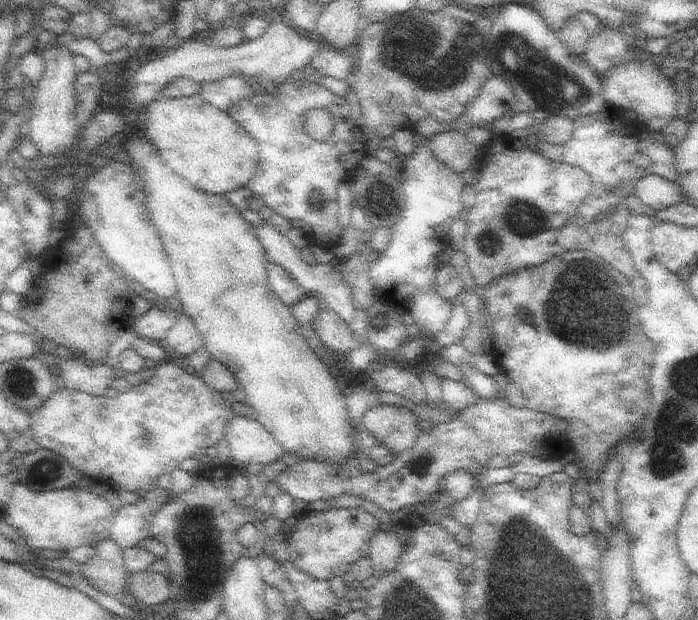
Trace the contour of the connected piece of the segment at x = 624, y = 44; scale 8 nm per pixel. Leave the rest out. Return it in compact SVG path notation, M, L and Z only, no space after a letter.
M608 25L602 26L603 30L599 34L590 37L584 54L584 61L600 78L606 77L614 64L622 62L626 54L632 53L634 47L634 38L618 30L612 30Z

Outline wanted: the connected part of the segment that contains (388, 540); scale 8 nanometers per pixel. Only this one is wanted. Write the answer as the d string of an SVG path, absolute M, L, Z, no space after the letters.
M380 530L370 544L369 558L373 566L373 574L380 578L394 572L400 564L400 557L406 551L402 550L400 542L390 532Z

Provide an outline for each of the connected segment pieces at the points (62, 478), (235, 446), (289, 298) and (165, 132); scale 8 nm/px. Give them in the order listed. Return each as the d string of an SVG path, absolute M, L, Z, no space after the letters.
M38 447L33 453L19 459L18 468L12 472L18 483L31 486L32 490L54 490L67 489L76 484L80 479L86 477L85 474L70 461L61 457L58 453Z
M234 415L225 430L224 440L228 442L228 449L225 452L228 461L239 467L251 463L269 464L277 461L284 454L282 445L260 424L260 421L247 417L246 415Z
M269 260L267 262L267 273L272 290L285 305L296 306L311 296L310 292L306 291L296 280L296 277L293 277L288 270L276 261Z
M198 93L178 99L160 97L148 105L148 113L144 118L143 131L154 142L156 150L164 158L164 162L178 172L192 188L225 197L228 192L244 188L255 177L259 163L259 146L257 140L242 128L227 111L220 110L204 100Z

